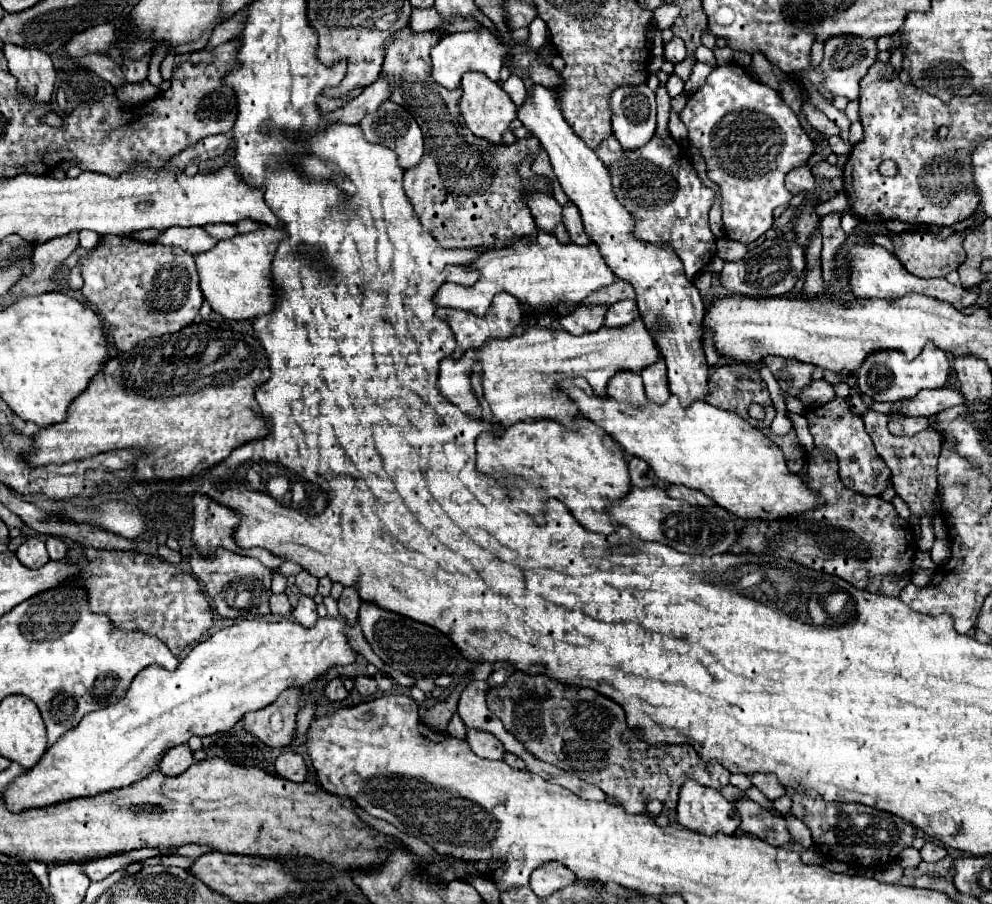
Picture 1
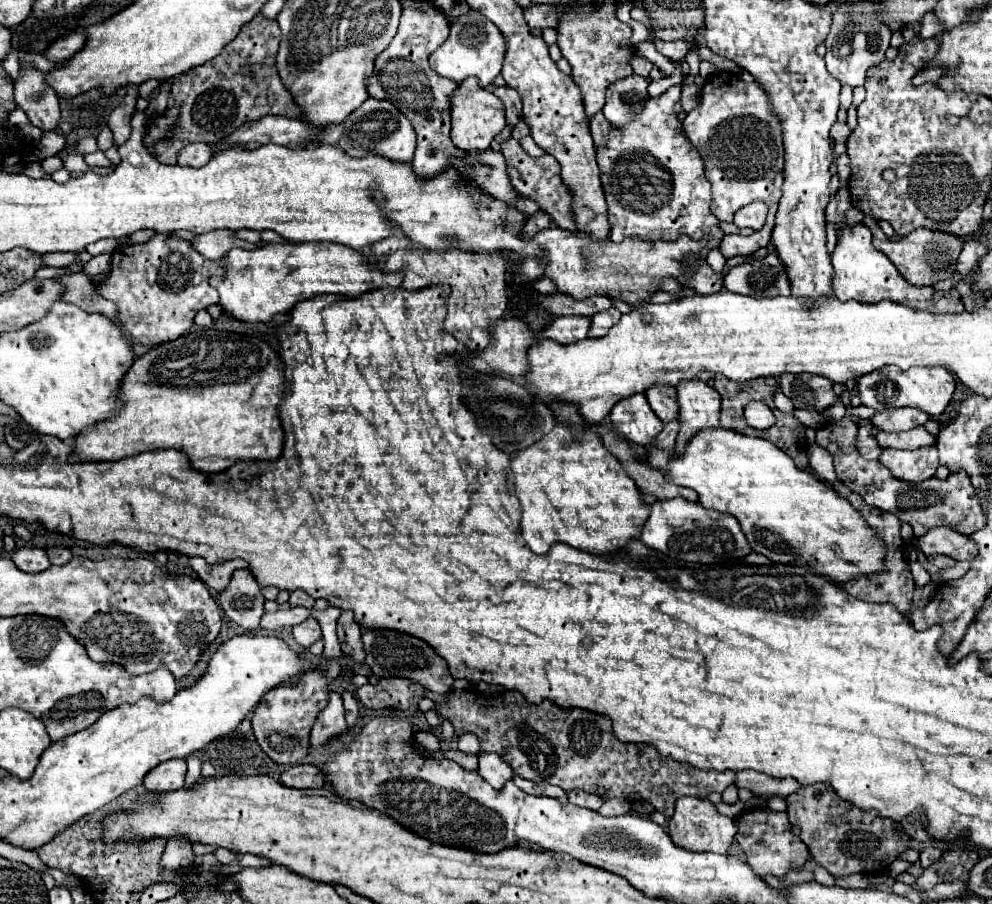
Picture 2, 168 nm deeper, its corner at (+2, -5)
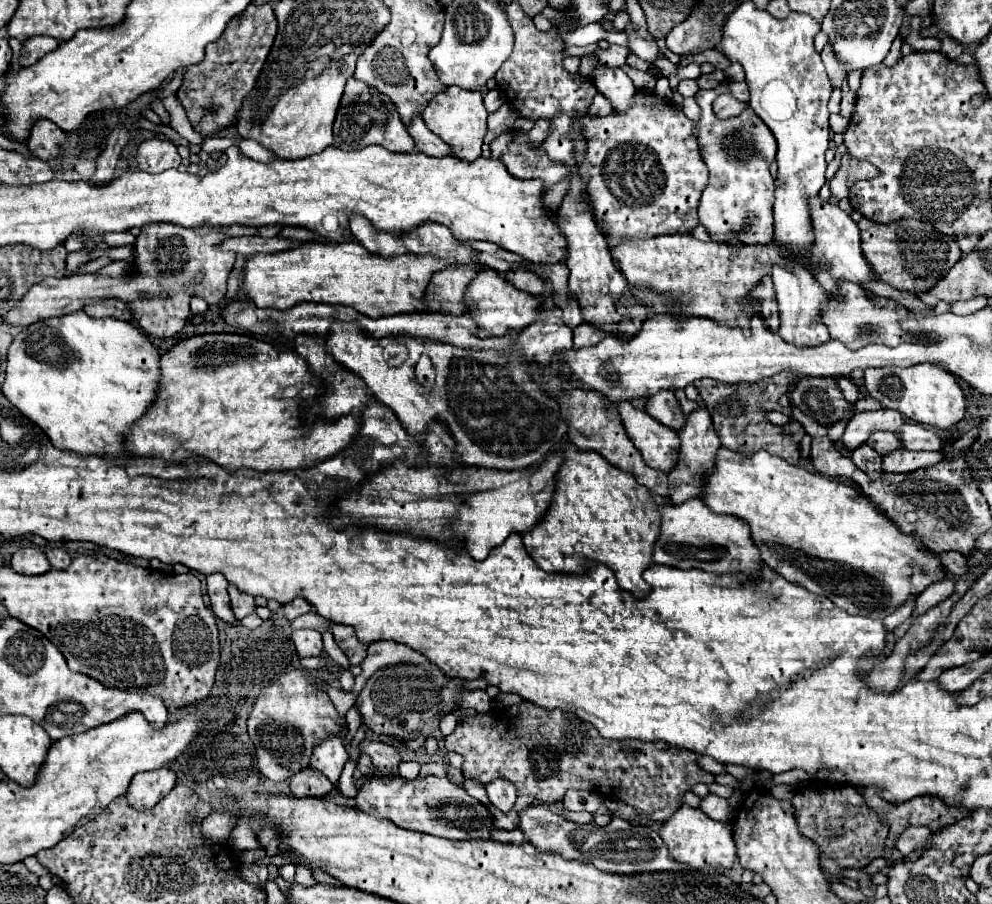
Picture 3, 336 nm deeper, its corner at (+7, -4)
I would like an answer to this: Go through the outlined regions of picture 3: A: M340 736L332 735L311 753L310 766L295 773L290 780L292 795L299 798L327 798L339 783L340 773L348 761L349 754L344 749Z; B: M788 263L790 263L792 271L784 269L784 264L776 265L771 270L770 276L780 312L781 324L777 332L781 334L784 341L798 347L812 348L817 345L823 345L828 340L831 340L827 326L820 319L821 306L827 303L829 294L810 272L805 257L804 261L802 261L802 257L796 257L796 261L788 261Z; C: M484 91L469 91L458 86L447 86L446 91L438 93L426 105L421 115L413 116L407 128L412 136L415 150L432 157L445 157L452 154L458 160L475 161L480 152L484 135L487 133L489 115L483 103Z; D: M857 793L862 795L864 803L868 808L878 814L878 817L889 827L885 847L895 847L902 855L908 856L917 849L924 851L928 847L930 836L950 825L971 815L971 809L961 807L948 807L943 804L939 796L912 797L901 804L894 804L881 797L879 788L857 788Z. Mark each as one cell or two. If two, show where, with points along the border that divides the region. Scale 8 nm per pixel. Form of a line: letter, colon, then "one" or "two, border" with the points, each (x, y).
A: two, border (308, 766), (316, 768), (333, 784)
B: one
C: two, border (421, 115), (424, 123), (450, 148), (451, 153)
D: two, border (933, 832), (925, 825), (909, 825), (897, 837), (895, 846)

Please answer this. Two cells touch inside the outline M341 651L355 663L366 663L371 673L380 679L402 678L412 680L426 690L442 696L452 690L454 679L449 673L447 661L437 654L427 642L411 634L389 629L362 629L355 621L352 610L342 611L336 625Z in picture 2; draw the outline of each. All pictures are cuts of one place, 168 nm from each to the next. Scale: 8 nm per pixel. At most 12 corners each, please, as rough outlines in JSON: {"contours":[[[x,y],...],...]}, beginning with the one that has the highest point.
{"contours":[[[352,610],[336,625],[341,651],[355,663],[365,662],[362,627]],[[364,628],[365,663],[380,679],[452,690],[447,661],[421,638]]]}

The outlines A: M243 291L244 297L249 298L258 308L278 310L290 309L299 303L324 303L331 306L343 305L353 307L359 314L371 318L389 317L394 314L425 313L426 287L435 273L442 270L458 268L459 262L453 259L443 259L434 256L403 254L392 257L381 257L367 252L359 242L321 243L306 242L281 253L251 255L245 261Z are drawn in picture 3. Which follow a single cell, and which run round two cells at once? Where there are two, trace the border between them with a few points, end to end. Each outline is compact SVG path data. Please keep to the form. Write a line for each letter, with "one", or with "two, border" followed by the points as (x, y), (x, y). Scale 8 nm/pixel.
A: one

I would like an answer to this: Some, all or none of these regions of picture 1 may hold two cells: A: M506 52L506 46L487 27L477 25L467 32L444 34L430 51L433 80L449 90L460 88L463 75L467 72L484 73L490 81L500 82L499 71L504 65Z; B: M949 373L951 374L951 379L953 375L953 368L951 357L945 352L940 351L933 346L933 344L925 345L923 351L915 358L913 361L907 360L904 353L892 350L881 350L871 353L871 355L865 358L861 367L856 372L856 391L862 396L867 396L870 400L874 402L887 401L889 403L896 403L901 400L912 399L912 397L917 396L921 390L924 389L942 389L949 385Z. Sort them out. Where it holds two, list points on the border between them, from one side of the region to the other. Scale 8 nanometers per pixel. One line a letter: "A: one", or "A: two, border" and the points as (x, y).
A: one
B: one

